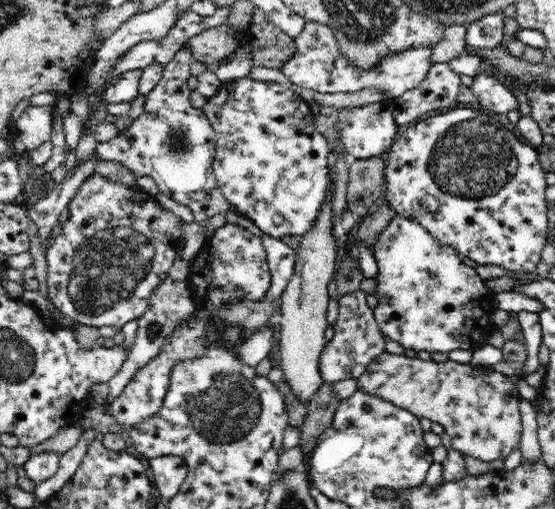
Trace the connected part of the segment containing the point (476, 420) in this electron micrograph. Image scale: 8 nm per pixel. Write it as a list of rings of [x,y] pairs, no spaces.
[[[387,351],[378,356],[369,371],[357,379],[357,389],[389,400],[419,418],[426,417],[432,423],[439,423],[453,441],[452,448],[464,456],[481,461],[503,460],[520,445],[523,432],[519,412],[521,397],[512,377],[488,367],[456,363],[450,359],[436,363]]]

